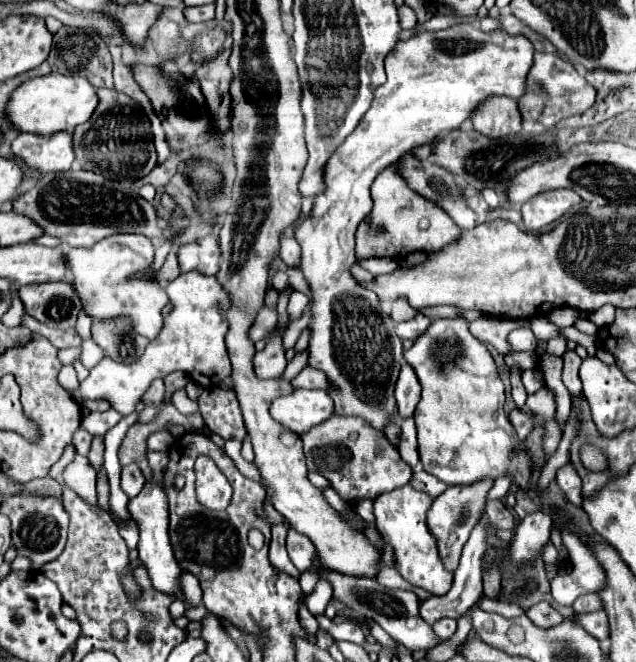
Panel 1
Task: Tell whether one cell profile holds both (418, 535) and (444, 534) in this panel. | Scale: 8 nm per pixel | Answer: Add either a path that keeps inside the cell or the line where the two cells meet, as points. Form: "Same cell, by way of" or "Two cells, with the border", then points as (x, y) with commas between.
Two cells, with the border (434, 500), (427, 513), (427, 527), (437, 543), (438, 554), (443, 567), (446, 569), (446, 572), (450, 572), (453, 575)

